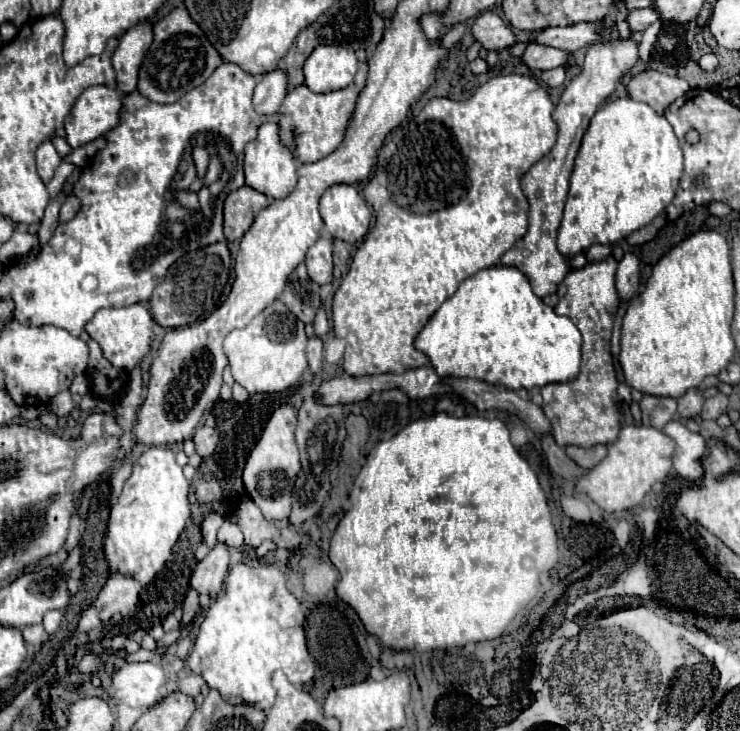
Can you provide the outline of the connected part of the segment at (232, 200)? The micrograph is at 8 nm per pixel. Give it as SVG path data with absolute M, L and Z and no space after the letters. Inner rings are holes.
M242 186L228 194L224 202L224 236L228 242L240 240L248 228L252 226L260 208L268 206L268 196L250 188Z

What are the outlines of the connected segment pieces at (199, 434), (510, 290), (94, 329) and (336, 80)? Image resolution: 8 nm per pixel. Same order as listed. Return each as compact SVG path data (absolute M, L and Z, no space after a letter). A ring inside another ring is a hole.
M198 426L196 434L194 434L194 444L196 444L196 454L206 458L214 452L218 442L218 432L210 426Z
M490 266L466 278L454 296L450 296L428 320L414 346L428 354L438 376L478 378L488 384L500 384L510 390L536 388L550 382L570 382L580 370L582 334L566 316L558 316L538 298L528 278L514 266Z
M132 304L126 308L104 308L86 324L86 332L100 344L102 356L118 370L130 372L148 352L152 344L154 320L142 304Z
M318 46L304 62L306 86L312 92L334 92L352 84L358 58L348 48Z

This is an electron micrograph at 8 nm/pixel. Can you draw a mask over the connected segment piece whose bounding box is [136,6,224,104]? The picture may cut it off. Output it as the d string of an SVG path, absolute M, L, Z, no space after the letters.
M184 6L174 8L154 24L154 42L142 60L136 90L158 104L172 104L192 88L198 88L222 62L222 56L210 44L202 28L190 18L188 10Z

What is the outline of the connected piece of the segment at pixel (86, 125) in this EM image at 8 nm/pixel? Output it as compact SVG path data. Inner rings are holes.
M102 84L86 88L70 112L72 120L70 116L66 118L66 142L70 142L72 148L78 148L104 136L110 128L116 128L122 100L124 94L118 88Z

